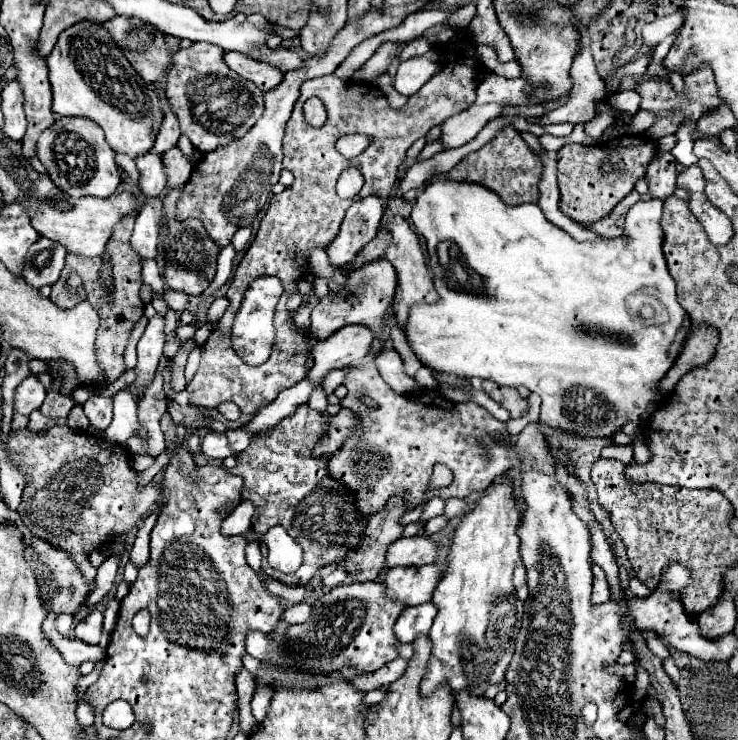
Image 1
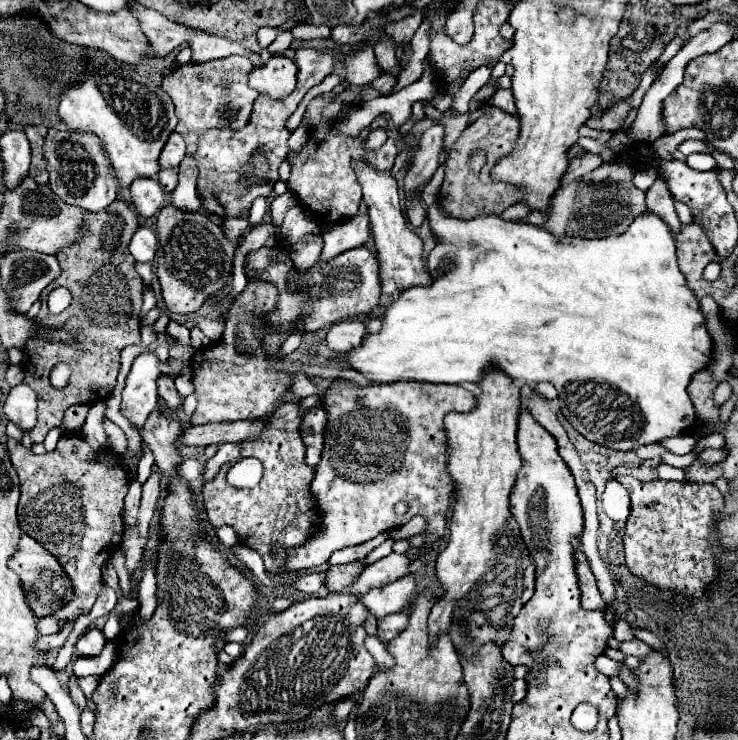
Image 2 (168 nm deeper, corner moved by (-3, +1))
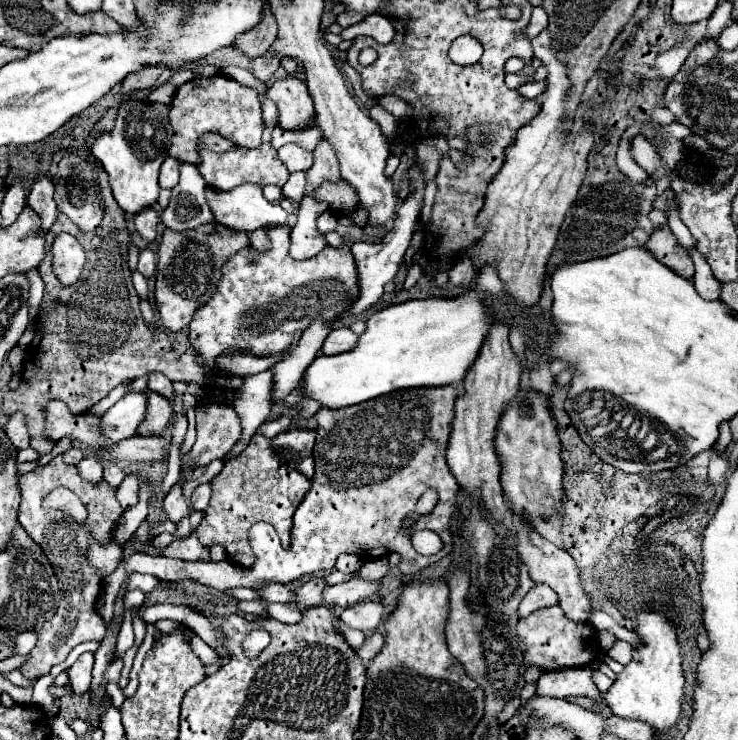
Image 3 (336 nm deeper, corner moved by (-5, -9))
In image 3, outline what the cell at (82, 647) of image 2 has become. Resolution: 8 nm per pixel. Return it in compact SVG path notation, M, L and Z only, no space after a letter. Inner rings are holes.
M84 652L74 666L68 670L70 676L70 690L78 696L86 694L90 690L90 682L92 682L92 666L94 666L94 654L92 652Z

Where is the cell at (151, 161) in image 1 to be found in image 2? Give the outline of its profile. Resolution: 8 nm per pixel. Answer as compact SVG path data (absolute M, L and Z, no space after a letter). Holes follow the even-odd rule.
M136 178L130 186L130 192L132 192L132 204L142 216L150 218L162 208L164 190L156 178Z

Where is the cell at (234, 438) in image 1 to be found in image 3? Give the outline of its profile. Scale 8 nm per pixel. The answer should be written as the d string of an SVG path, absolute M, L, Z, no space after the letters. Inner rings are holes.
M200 484L190 496L190 504L194 510L206 510L208 500L210 500L210 484Z

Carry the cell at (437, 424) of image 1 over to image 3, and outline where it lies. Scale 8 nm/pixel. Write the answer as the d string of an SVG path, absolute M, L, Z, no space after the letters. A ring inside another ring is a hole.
M448 384L448 386L436 386L436 388L406 388L396 390L384 396L378 396L374 400L354 404L342 410L318 410L316 414L316 444L314 444L314 462L316 462L316 474L312 478L312 486L300 506L294 512L294 526L292 526L292 544L290 548L282 548L280 538L276 530L268 522L258 522L250 528L250 546L254 550L256 562L250 570L242 570L240 566L234 566L230 560L222 562L184 562L184 560L172 560L164 556L150 556L150 554L132 554L122 556L118 564L124 564L126 574L132 572L144 572L152 574L160 580L194 580L198 584L226 590L226 588L238 588L246 586L252 588L254 580L272 580L286 584L290 580L296 580L304 574L312 574L318 570L332 570L334 562L340 554L354 554L362 560L376 560L390 552L396 552L400 556L398 568L402 574L418 574L422 568L426 568L432 562L438 562L440 558L448 556L452 552L452 518L458 514L458 482L450 474L450 468L446 464L446 446L450 438L450 422L454 418L454 400L462 394L462 386ZM436 488L438 490L438 504L432 514L420 518L412 528L404 530L402 520L404 516L414 508L418 498L424 494L424 490ZM418 530L432 530L436 532L444 548L436 556L422 556L418 554L412 544L410 536Z

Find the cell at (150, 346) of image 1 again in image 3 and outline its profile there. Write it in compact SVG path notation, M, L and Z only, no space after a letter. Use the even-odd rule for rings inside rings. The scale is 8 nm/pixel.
M130 392L102 414L100 432L112 442L130 438L136 434L136 428L142 422L144 412L146 412L146 394Z

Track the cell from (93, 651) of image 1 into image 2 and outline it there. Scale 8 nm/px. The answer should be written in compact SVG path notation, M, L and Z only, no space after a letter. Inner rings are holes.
M106 642L104 650L98 656L76 656L72 660L72 670L76 676L104 676L116 660L116 644Z

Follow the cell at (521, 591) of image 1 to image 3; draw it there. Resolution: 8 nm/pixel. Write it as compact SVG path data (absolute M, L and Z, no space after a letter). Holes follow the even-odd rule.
M536 584L520 602L520 616L530 616L532 612L550 606L558 606L558 594L546 584Z

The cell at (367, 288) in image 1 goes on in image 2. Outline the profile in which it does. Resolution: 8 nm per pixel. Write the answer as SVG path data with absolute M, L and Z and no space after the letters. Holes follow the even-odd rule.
M280 242L276 248L276 254L280 254L280 262L272 262L270 268L260 274L262 280L274 282L280 288L280 300L276 306L276 312L268 318L268 326L276 330L290 330L296 322L296 316L302 312L306 314L306 330L316 332L324 326L332 326L342 320L362 320L372 314L380 306L380 294L382 294L382 282L380 282L380 262L368 248L352 248L352 252L344 252L344 256L336 256L336 260L330 260L328 264L316 262L308 272L302 274L302 282L298 292L290 294L286 290L286 278L292 268L290 256L288 256L288 244ZM310 298L310 306L304 310L304 302Z

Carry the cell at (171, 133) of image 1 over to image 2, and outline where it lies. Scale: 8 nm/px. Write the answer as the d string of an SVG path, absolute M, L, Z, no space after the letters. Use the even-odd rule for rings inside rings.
M172 132L162 154L160 154L160 166L162 168L168 168L168 166L178 166L180 160L184 158L186 154L186 146L184 146L184 140L178 132Z

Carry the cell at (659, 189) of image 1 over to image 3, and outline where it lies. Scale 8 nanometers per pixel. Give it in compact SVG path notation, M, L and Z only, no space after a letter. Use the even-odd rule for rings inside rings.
M654 230L646 244L646 250L652 252L654 258L658 258L672 272L688 280L694 278L694 264L690 260L690 254L678 244L676 236L670 230Z

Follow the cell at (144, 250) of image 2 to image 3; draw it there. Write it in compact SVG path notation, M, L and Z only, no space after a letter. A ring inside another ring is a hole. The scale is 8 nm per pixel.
M152 248L140 250L140 260L138 260L138 270L144 274L146 280L150 280L156 274L156 254Z

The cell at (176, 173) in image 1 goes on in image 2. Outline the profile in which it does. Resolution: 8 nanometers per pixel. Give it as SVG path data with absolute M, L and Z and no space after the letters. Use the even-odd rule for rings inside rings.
M162 168L158 172L158 182L166 192L172 192L178 184L178 168Z

